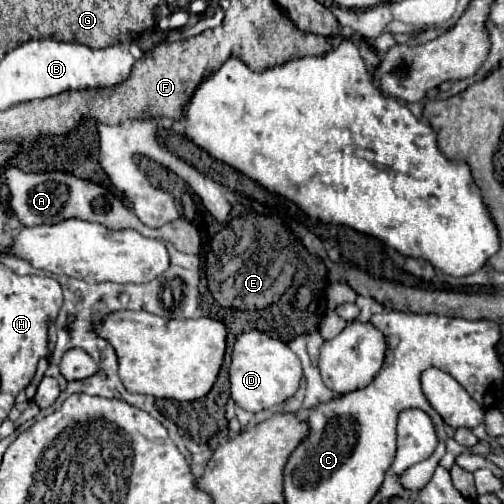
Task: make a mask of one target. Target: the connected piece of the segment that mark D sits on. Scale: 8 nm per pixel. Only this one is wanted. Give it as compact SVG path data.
M258 330L244 332L242 336L238 336L232 352L230 392L232 392L232 400L240 408L248 412L260 412L286 402L296 394L300 386L300 378L302 378L300 358L284 342L274 340Z

